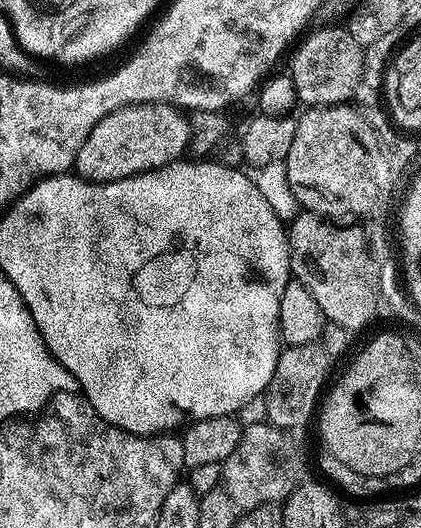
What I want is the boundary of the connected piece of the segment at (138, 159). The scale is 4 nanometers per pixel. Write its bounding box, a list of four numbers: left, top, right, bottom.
[75,103,190,183]

